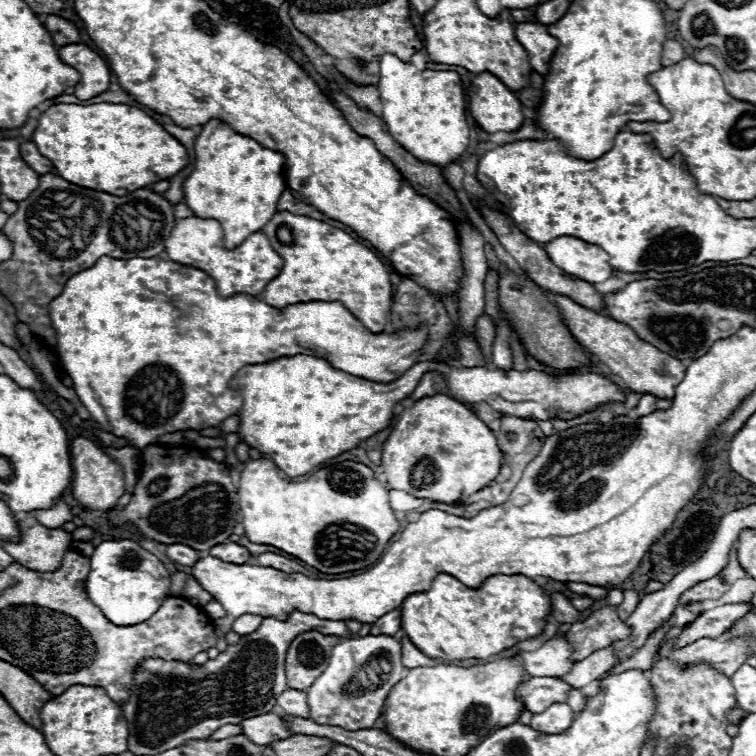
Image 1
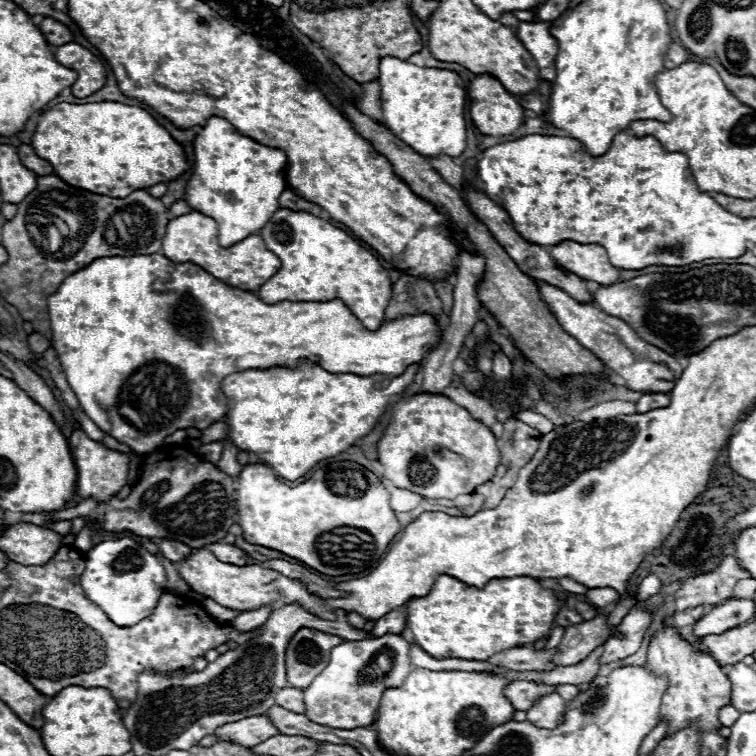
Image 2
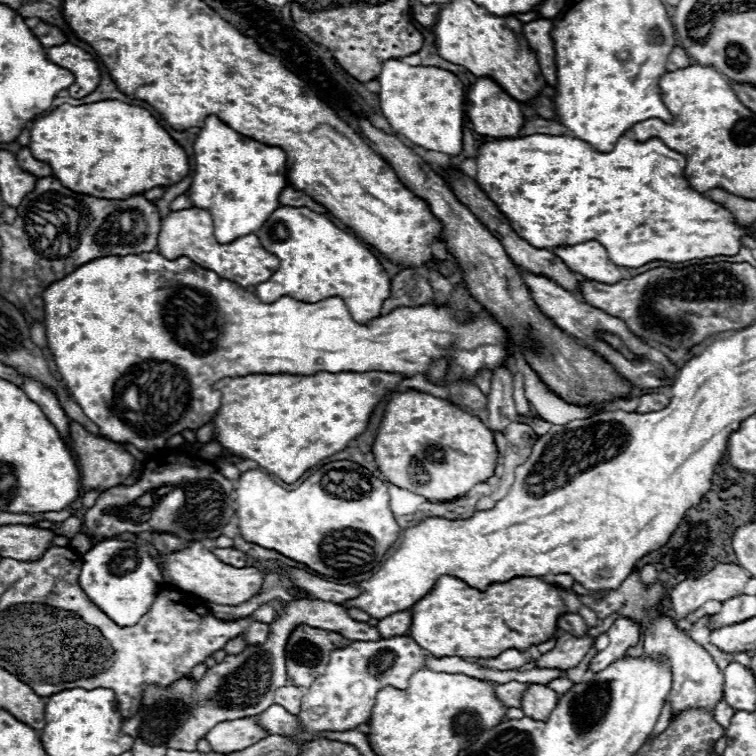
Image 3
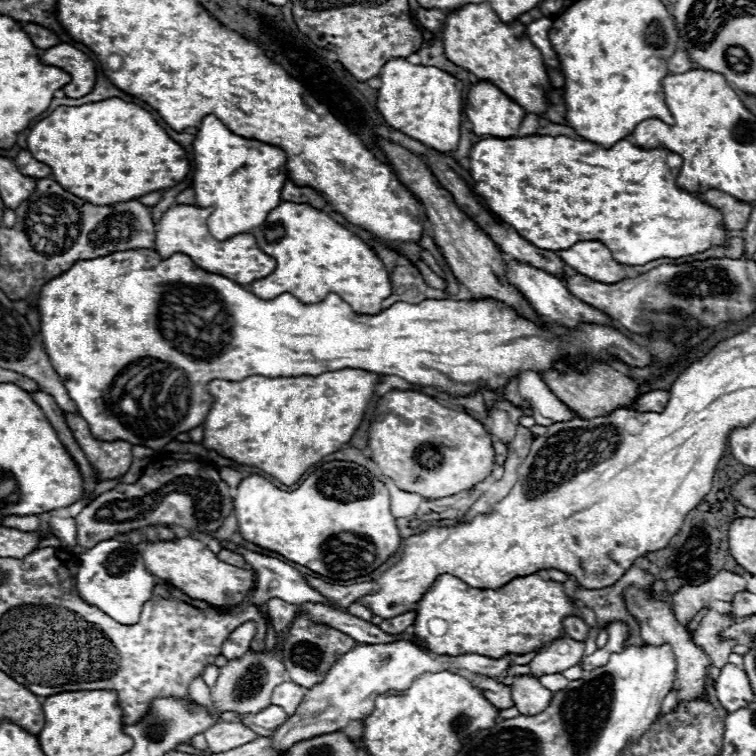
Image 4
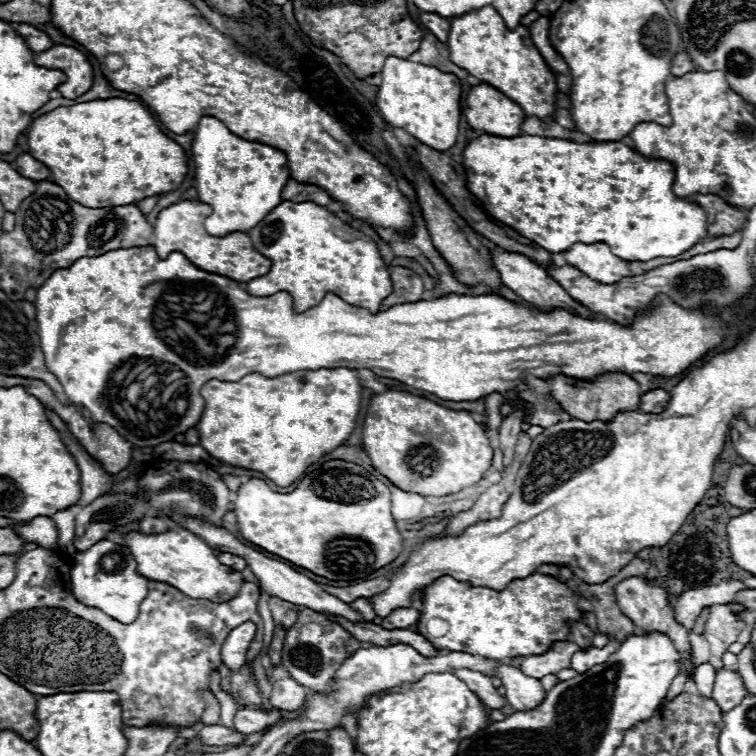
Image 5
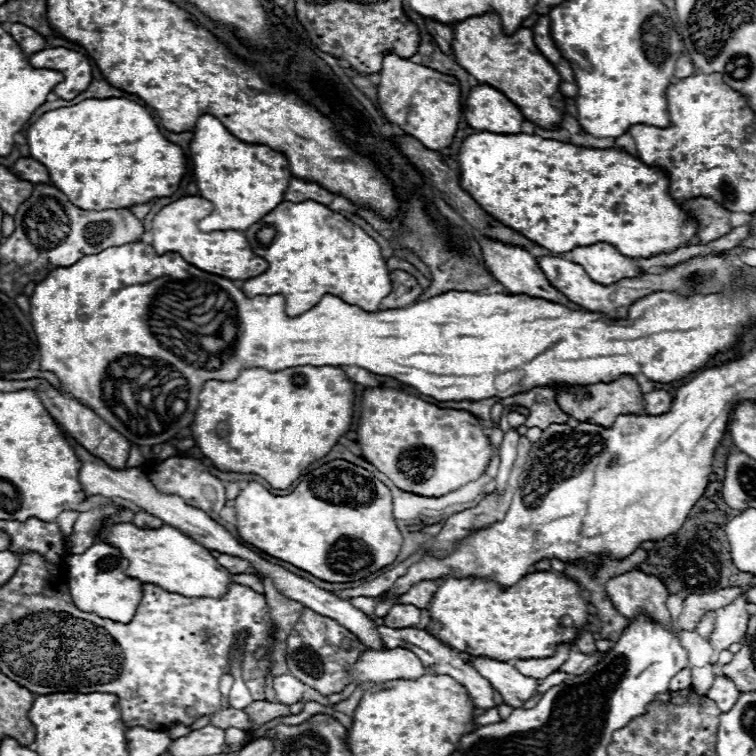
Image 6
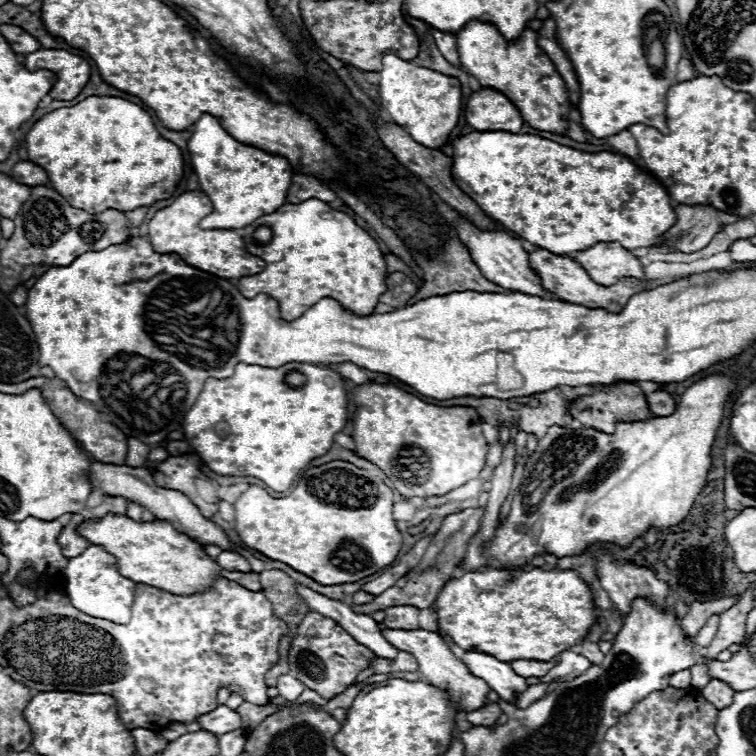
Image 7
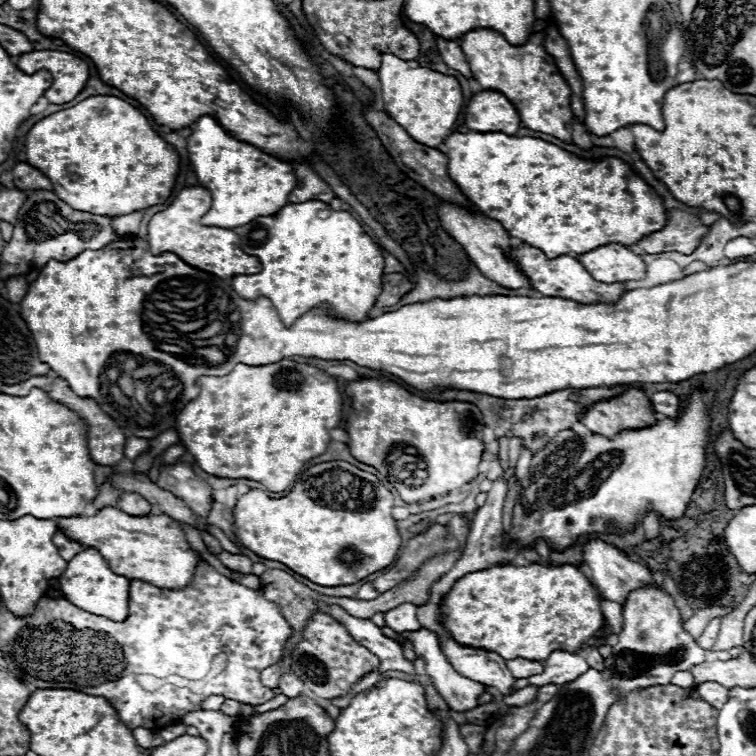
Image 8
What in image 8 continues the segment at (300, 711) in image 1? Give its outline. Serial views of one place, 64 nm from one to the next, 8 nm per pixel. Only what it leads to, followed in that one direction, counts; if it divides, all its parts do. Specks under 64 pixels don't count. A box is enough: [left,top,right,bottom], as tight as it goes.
[278,672,304,698]

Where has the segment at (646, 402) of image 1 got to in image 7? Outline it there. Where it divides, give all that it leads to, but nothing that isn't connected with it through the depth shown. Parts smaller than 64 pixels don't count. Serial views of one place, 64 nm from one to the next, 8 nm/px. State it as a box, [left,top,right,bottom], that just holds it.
[646,390,676,416]

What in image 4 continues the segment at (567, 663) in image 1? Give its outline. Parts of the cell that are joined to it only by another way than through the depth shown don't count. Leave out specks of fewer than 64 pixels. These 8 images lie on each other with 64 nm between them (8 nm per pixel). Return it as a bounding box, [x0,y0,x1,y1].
[270,640,516,750]

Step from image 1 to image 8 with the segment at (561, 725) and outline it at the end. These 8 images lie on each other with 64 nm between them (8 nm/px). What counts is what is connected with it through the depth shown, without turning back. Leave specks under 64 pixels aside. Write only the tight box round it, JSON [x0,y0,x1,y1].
[440,636,516,696]

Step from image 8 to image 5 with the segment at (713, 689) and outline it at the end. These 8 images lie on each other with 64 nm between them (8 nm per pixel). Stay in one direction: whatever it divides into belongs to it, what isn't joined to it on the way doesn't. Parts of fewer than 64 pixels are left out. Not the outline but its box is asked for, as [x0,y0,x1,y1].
[712,668,750,712]

